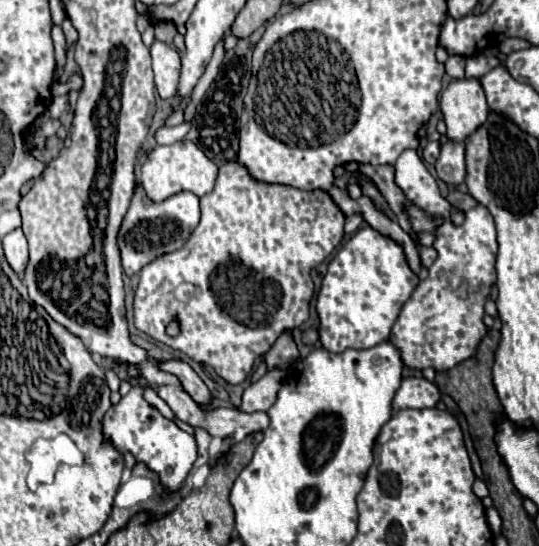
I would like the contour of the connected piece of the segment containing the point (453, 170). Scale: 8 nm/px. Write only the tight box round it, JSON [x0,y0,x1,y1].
[435,142,467,186]

